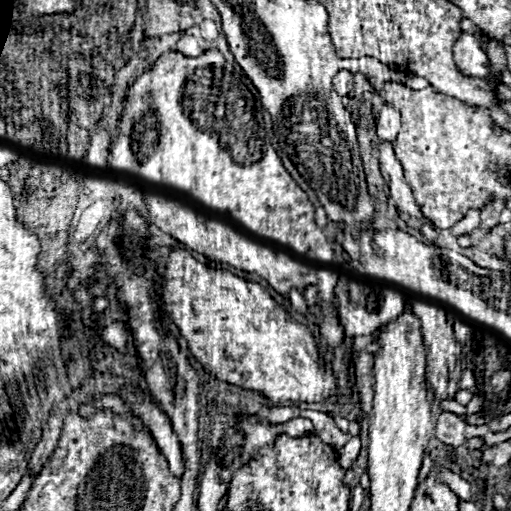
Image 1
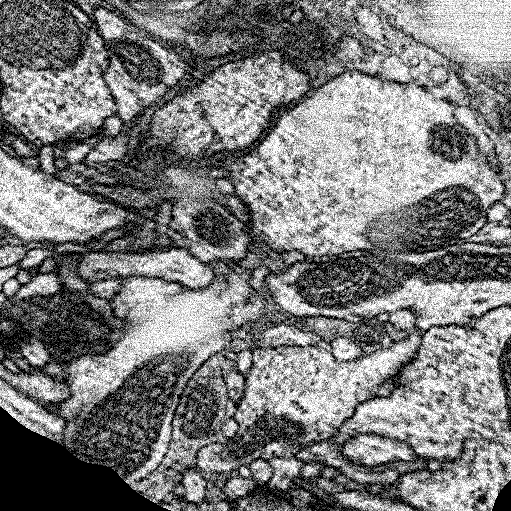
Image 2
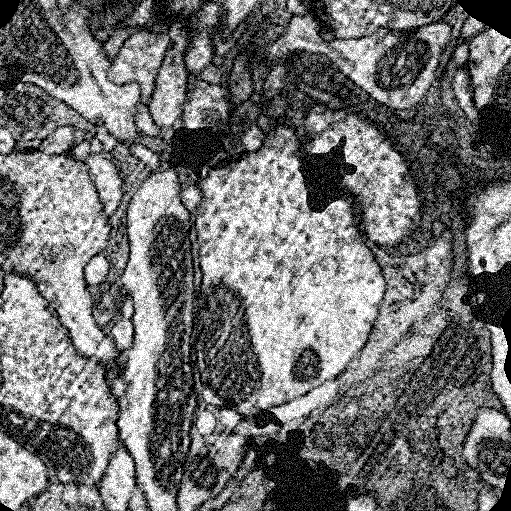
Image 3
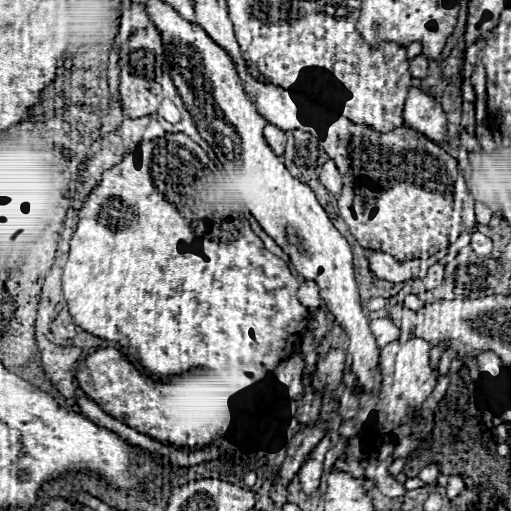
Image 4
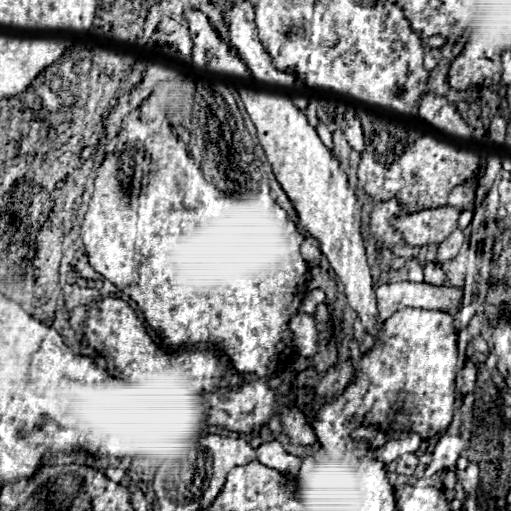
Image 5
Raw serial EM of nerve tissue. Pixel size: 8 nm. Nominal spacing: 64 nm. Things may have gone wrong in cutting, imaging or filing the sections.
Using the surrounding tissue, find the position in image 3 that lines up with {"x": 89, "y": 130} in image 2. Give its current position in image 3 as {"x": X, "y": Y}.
{"x": 326, "y": 12}

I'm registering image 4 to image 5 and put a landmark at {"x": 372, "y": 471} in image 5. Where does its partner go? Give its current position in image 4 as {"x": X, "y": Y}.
{"x": 349, "y": 507}

